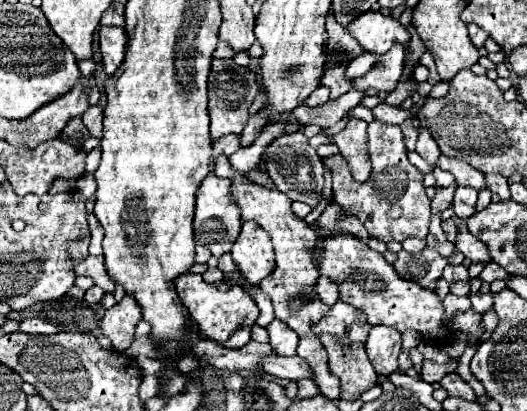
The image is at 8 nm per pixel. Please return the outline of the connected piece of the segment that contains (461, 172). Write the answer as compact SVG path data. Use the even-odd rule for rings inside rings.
M441 154L439 160L437 160L437 168L451 172L459 186L471 186L471 188L477 188L477 190L485 188L483 172L479 172L477 168L473 168L465 160L457 160L457 158L449 158L449 156Z

